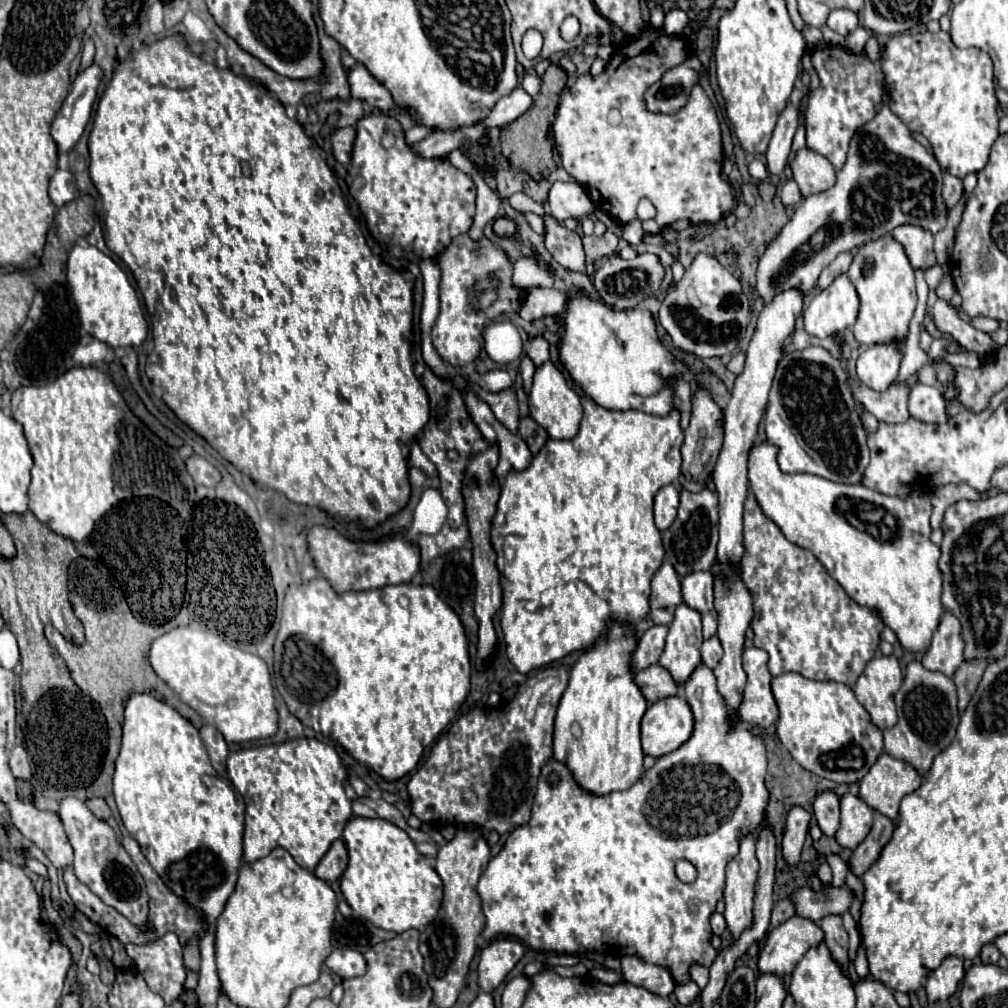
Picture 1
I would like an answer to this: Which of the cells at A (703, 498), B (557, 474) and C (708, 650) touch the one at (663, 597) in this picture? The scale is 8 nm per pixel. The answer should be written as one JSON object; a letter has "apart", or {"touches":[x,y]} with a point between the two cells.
{"A":{"touches":[673,567]},"B":{"touches":[650,585]},"C":"apart"}

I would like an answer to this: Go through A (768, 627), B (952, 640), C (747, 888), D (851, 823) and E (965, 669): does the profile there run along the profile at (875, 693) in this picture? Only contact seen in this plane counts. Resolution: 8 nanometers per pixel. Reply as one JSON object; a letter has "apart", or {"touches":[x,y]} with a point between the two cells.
{"A":{"touches":[863,669]},"B":"apart","C":"apart","D":"apart","E":"apart"}

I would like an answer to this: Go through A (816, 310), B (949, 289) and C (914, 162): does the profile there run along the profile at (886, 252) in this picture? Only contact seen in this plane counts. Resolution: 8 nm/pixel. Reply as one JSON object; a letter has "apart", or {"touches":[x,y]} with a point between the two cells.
{"A":{"touches":[857,296]},"B":"apart","C":{"touches":[870,240]}}

